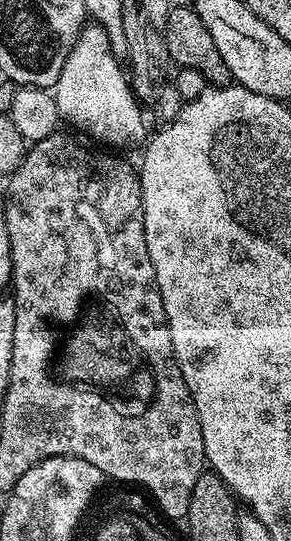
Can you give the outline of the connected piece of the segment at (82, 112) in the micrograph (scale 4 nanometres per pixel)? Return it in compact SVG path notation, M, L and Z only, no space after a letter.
M97 23L87 24L79 33L78 42L64 63L64 71L60 71L60 79L52 87L52 94L59 118L75 125L79 134L87 133L91 142L99 141L102 144L99 146L122 151L118 149L141 146L147 140L146 121L138 110L140 102L130 87L127 70L112 51L108 35Z

